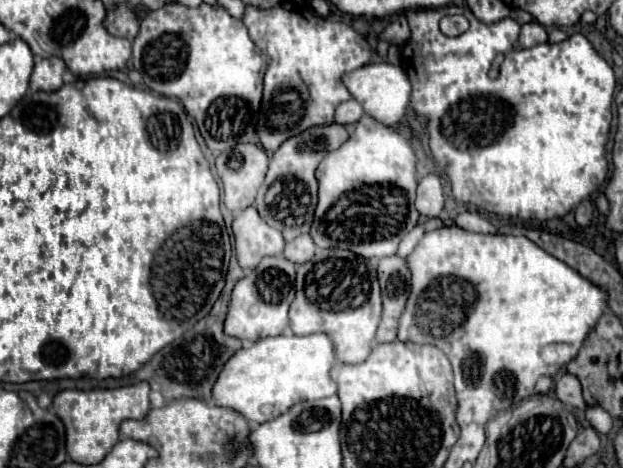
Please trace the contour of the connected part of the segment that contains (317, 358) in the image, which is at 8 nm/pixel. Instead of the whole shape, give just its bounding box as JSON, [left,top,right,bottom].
[211,333,335,425]

